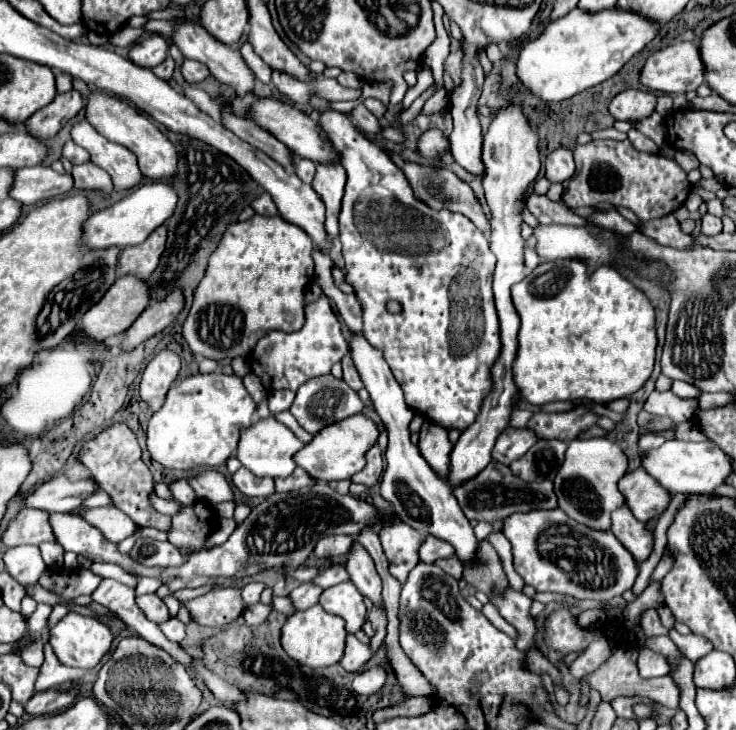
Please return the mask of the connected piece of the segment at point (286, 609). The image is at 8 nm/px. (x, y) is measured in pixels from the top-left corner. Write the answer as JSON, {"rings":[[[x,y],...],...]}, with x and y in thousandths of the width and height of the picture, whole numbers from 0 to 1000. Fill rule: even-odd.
{"rings":[[[370,818],[370,826],[374,836],[393,844],[399,838],[398,829],[393,818]]]}

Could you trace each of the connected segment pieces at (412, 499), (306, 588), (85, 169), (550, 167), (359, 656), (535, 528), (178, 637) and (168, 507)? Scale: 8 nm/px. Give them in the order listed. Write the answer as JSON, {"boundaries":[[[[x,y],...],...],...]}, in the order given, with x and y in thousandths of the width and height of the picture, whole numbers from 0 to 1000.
{"boundaries":[[[[477,458],[474,485],[510,553],[512,567],[518,570],[520,581],[529,589],[529,611],[523,619],[526,641],[518,655],[518,679],[531,688],[545,715],[556,718],[569,729],[577,729],[610,742],[621,753],[621,764],[626,767],[626,773],[637,775],[637,770],[648,764],[648,748],[654,748],[654,740],[648,740],[648,734],[643,732],[643,721],[621,693],[621,682],[615,682],[615,668],[605,660],[599,649],[594,649],[577,633],[569,614],[556,603],[556,578],[561,573],[561,562],[550,553],[548,537],[539,521],[534,518],[529,499],[523,496],[518,479],[504,474],[493,458]]],[[[414,797],[409,803],[404,803],[393,816],[398,822],[398,827],[404,830],[404,836],[417,836],[423,830],[428,830],[433,825],[433,816],[436,816],[436,805],[433,803],[425,803],[425,797]]],[[[124,222],[99,227],[96,241],[102,247],[105,260],[132,260],[143,268],[148,268],[154,263],[154,252],[151,252],[148,238]]],[[[757,203],[751,205],[740,219],[740,241],[746,249],[768,249],[779,241],[781,222],[779,208],[773,203]]],[[[471,868],[471,877],[469,877],[469,896],[463,901],[463,912],[474,921],[482,921],[488,918],[499,904],[504,901],[504,890],[501,885],[490,882],[480,868]]],[[[760,696],[694,704],[683,712],[683,732],[697,748],[700,784],[713,795],[713,800],[724,803],[730,811],[762,811],[787,822],[806,819],[827,825],[855,808],[865,792],[860,762],[849,753],[849,748],[844,748],[830,726],[800,726],[800,721],[787,721]]],[[[232,847],[232,849],[227,849],[227,852],[216,855],[216,858],[219,858],[221,868],[224,868],[230,877],[246,879],[246,877],[251,874],[251,863],[254,863],[254,855],[249,855],[249,852],[246,852],[246,849],[240,849],[240,847]]],[[[205,677],[205,682],[202,682],[202,688],[207,695],[219,704],[227,704],[230,707],[235,707],[240,703],[242,690],[239,688],[230,688],[230,685],[223,685],[221,682],[216,682],[213,677]]]]}

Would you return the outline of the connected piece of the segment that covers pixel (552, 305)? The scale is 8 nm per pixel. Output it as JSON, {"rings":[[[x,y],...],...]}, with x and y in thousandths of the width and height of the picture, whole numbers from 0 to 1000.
{"rings":[[[760,356],[760,359],[738,359],[732,362],[719,378],[713,378],[702,392],[697,392],[694,397],[697,403],[697,416],[700,425],[708,436],[708,449],[705,449],[705,479],[702,479],[702,490],[697,499],[697,512],[700,512],[700,526],[708,534],[708,542],[716,545],[721,553],[727,556],[738,556],[746,551],[757,551],[757,548],[779,548],[779,545],[803,545],[808,551],[830,551],[836,545],[849,545],[857,542],[860,537],[865,537],[876,521],[885,515],[887,510],[887,499],[890,499],[890,477],[893,477],[893,458],[890,458],[890,422],[882,414],[882,408],[860,389],[855,386],[846,375],[841,375],[833,364],[817,364],[808,367],[800,375],[800,364],[795,364],[795,359],[789,356]]]}

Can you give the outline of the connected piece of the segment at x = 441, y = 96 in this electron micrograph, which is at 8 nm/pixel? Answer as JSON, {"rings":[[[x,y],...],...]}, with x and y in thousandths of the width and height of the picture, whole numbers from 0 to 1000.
{"rings":[[[596,123],[596,126],[591,126],[591,129],[577,140],[575,156],[577,156],[577,159],[594,156],[596,151],[602,151],[602,148],[607,145],[607,140],[610,140],[610,126],[607,126],[607,123]]]}

